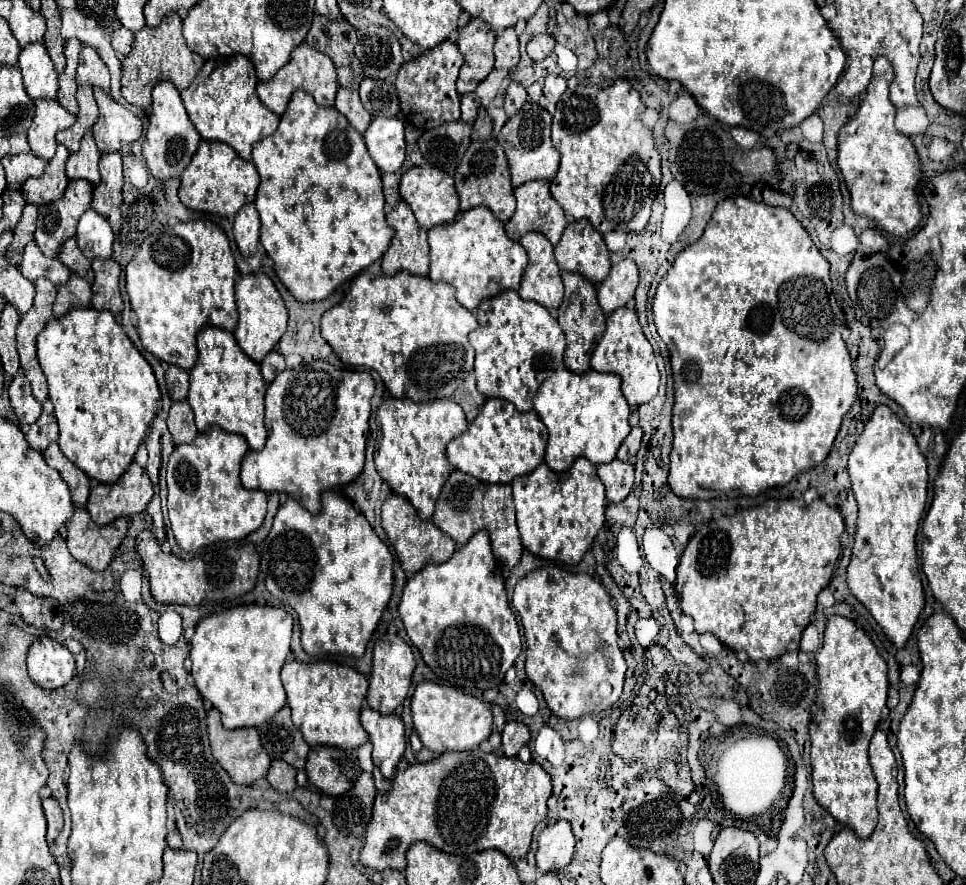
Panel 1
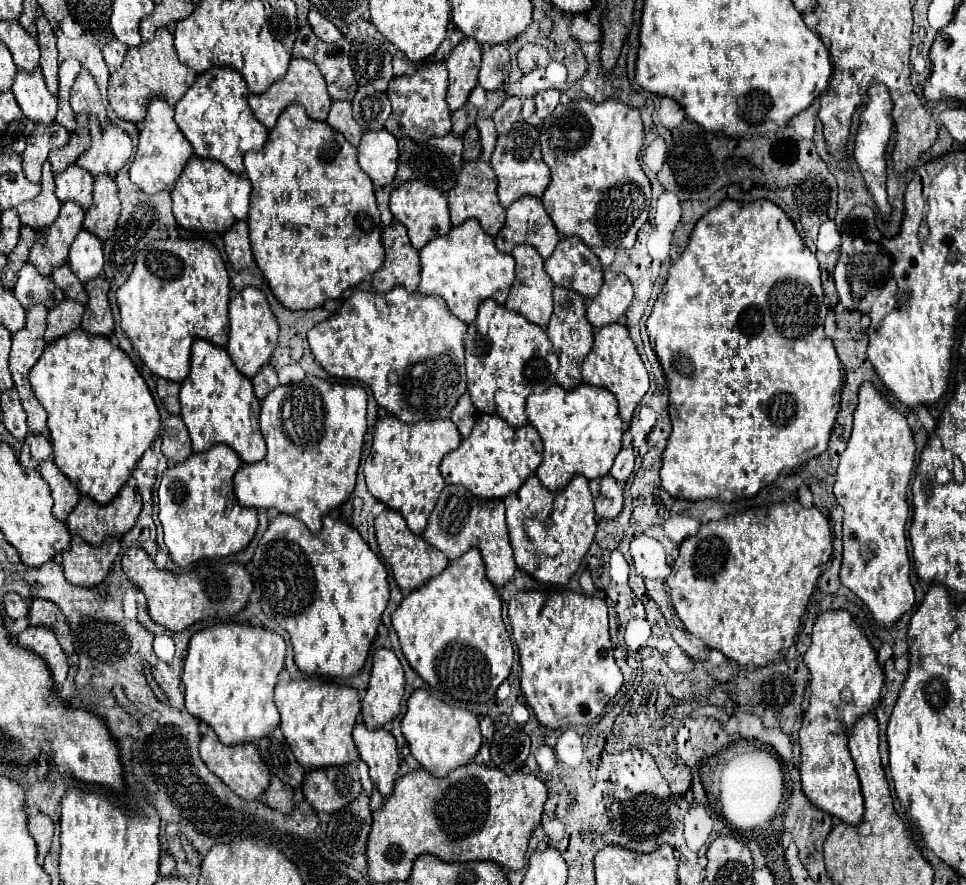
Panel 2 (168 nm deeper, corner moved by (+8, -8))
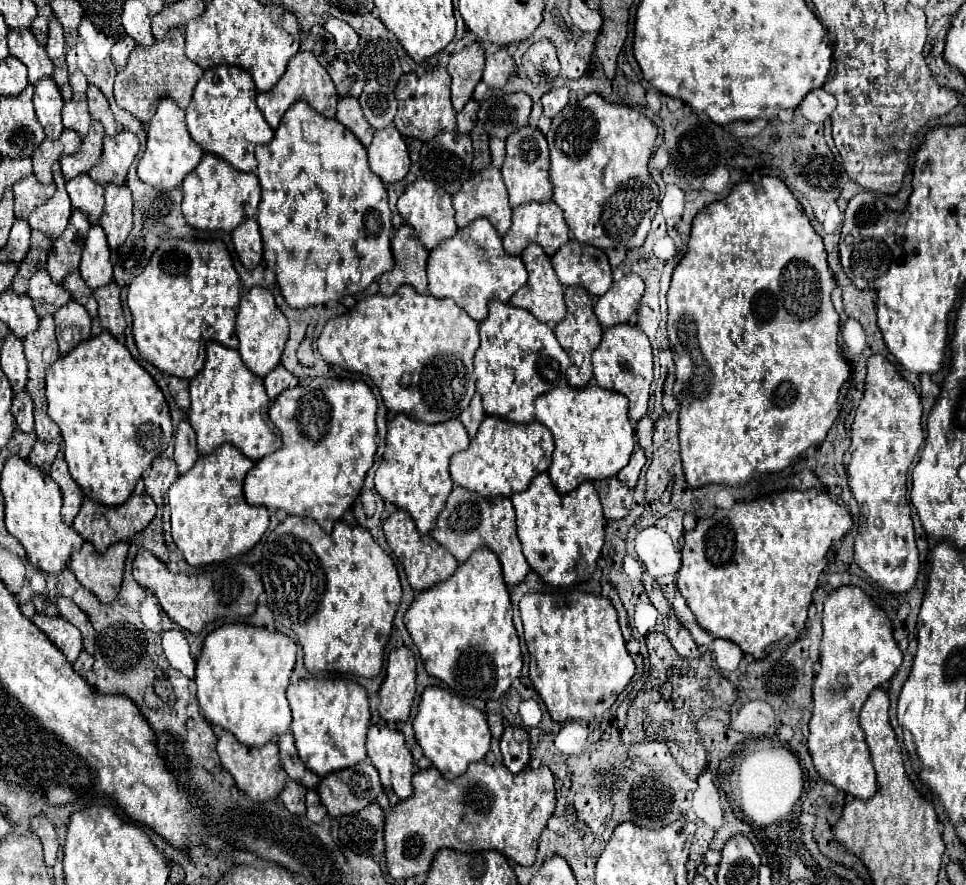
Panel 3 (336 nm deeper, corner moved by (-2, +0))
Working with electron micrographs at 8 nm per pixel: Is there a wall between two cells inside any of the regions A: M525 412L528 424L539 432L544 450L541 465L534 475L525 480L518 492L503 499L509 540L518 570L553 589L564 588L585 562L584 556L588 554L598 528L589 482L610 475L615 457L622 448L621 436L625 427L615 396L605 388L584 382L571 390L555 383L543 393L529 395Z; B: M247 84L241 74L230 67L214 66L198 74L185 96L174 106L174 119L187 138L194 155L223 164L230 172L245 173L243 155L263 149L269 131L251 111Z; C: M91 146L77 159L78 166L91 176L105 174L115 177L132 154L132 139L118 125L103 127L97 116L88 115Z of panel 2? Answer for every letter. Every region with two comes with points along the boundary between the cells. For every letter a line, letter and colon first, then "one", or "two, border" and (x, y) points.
A: two, border (534, 475), (543, 485), (551, 490), (562, 489), (577, 474), (583, 475), (590, 480)
B: one
C: one

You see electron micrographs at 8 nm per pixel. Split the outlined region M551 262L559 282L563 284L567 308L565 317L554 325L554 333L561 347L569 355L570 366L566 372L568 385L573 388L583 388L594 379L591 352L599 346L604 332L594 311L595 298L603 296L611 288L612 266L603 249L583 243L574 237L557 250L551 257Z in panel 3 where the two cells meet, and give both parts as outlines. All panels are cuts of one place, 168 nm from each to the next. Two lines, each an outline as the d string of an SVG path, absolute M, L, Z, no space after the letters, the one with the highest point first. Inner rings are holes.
M571 237L551 257L553 268L563 287L581 286L593 298L603 296L612 286L609 259L603 249Z
M581 286L564 287L564 301L567 313L559 323L554 325L553 329L557 341L569 355L570 366L566 372L568 385L573 388L583 388L590 380L594 379L591 352L594 352L595 348L599 346L604 328L601 327L594 311L595 298L585 288Z

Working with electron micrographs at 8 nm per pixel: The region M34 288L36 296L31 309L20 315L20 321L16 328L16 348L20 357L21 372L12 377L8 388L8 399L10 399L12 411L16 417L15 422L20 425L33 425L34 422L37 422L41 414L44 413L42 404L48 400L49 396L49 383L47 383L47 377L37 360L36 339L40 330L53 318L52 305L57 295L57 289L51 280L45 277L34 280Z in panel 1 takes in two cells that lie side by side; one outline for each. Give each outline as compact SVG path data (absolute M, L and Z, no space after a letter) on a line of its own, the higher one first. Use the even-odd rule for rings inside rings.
M45 277L34 280L34 288L36 296L31 309L20 315L16 328L16 348L20 357L21 372L31 383L32 396L42 405L48 400L49 383L37 360L36 339L40 330L53 318L52 305L57 289L51 280Z
M23 372L12 377L8 388L8 399L16 417L15 422L20 425L33 425L44 413L41 403L32 396L31 383Z

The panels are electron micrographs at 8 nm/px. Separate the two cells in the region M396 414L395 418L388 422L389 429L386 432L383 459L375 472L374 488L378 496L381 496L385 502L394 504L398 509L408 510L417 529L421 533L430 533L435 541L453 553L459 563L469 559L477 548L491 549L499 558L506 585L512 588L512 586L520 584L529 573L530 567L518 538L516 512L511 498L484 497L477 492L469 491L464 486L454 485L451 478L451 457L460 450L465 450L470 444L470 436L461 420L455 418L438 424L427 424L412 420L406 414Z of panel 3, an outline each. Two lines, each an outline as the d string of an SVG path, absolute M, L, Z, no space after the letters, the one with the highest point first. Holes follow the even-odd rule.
M396 414L388 422L385 451L375 472L374 488L385 502L408 510L421 533L430 533L453 490L450 459L453 454L469 447L470 436L458 418L427 424L412 420L406 414Z
M454 485L443 511L439 513L435 526L430 530L430 536L453 553L459 563L469 559L477 548L491 549L499 558L503 578L509 588L520 584L530 571L518 538L516 512L510 497L484 497L464 486Z

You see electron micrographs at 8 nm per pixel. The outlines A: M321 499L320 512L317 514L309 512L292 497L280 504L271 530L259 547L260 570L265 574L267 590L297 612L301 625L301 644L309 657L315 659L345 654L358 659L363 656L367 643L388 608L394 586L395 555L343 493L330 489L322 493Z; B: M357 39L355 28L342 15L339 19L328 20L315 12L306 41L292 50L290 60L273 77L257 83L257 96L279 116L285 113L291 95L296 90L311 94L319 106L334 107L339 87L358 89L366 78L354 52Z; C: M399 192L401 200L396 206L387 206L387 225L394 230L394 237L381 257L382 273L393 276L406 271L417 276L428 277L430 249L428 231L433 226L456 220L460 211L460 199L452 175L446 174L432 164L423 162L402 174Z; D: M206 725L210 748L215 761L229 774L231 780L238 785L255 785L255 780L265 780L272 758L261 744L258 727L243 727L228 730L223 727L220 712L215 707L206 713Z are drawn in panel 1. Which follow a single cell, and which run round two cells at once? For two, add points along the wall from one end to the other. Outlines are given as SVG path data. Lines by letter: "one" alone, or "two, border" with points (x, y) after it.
A: one
B: two, border (306, 40), (330, 59), (335, 68), (336, 81), (339, 86)
C: two, border (401, 199), (409, 206), (416, 221), (427, 231)
D: one

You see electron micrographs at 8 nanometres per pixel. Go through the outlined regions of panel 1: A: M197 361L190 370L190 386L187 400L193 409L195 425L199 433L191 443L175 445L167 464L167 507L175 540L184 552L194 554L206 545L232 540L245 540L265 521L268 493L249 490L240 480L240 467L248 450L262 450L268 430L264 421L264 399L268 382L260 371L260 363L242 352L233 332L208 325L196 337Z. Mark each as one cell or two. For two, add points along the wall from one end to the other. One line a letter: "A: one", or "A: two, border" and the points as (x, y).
A: two, border (199, 432), (210, 425), (219, 425), (224, 430), (241, 435), (250, 449)

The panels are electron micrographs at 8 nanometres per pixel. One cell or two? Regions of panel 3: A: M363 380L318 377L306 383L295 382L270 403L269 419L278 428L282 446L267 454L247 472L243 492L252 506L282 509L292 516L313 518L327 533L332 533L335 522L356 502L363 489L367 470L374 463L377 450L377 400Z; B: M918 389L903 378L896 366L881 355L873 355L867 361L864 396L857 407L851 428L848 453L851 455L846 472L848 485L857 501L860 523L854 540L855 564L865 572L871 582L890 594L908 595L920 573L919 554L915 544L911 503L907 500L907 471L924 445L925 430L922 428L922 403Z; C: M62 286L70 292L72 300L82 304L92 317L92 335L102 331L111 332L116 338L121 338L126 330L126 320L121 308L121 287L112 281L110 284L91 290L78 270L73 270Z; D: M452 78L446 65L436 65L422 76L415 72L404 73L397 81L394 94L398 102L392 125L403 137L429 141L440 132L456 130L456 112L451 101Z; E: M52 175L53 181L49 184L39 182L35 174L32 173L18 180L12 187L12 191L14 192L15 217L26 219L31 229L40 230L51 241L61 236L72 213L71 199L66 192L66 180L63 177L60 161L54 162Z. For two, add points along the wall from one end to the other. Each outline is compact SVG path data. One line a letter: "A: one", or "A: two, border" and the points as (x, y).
A: one
B: one
C: two, border (93, 290), (93, 296), (97, 302), (97, 312), (92, 317)
D: one
E: two, border (52, 183), (55, 187), (53, 193), (37, 205), (26, 218)

